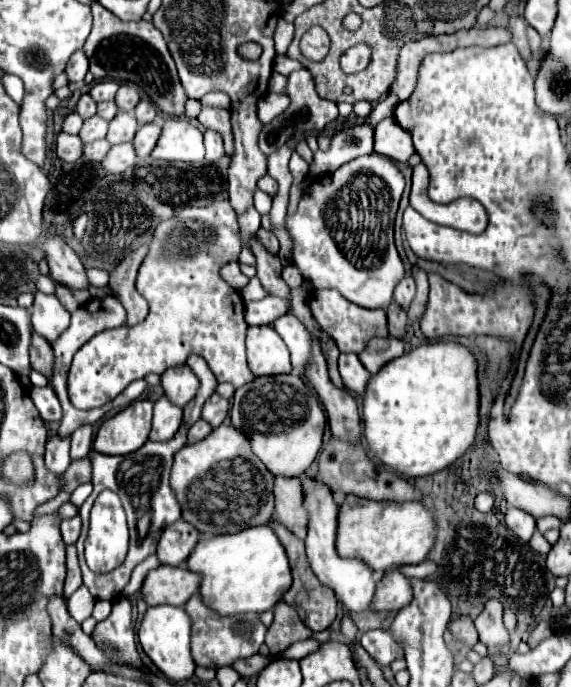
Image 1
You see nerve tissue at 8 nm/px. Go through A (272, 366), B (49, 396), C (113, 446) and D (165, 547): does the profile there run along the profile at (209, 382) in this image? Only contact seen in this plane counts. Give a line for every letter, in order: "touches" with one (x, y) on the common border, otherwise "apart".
A: apart
B: apart
C: touches (120, 454)
D: touches (161, 533)

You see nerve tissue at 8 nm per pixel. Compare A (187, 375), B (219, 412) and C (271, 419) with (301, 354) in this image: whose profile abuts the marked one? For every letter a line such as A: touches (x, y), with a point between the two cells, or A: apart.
A: apart
B: apart
C: touches (298, 374)

